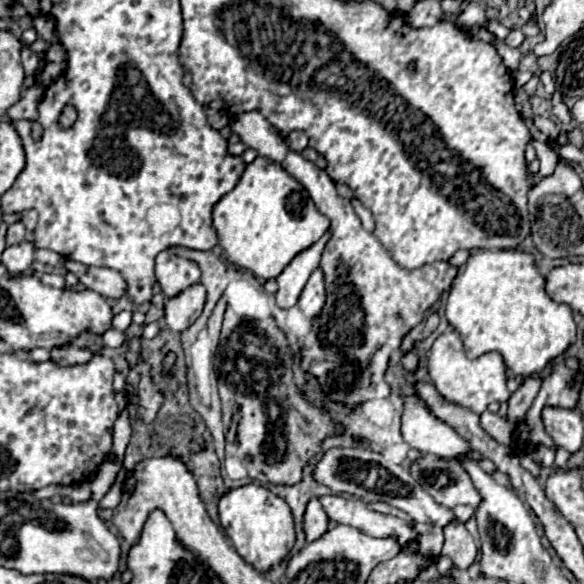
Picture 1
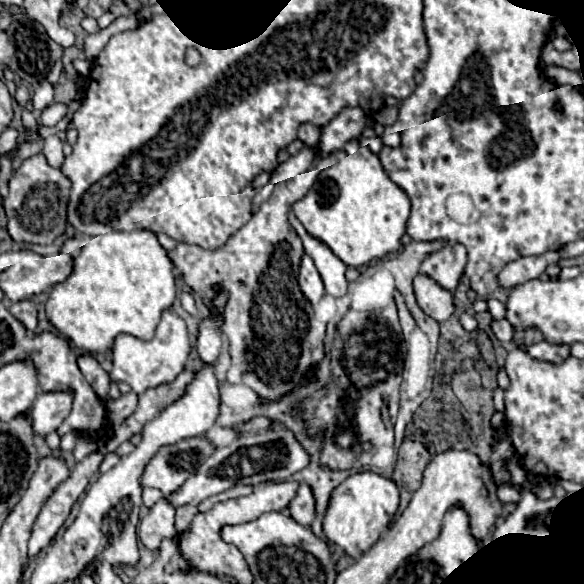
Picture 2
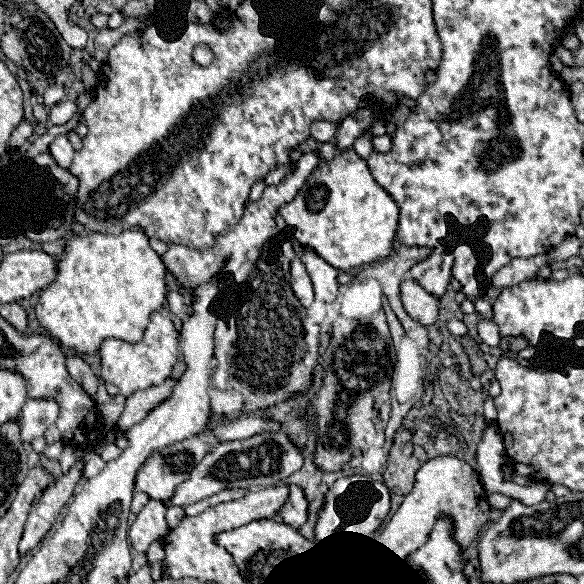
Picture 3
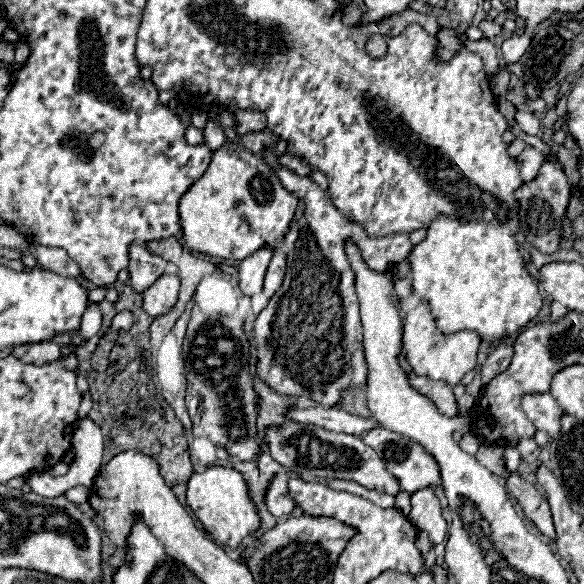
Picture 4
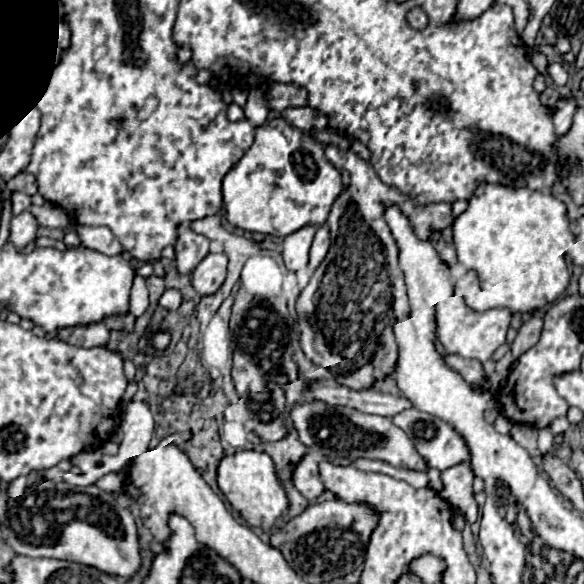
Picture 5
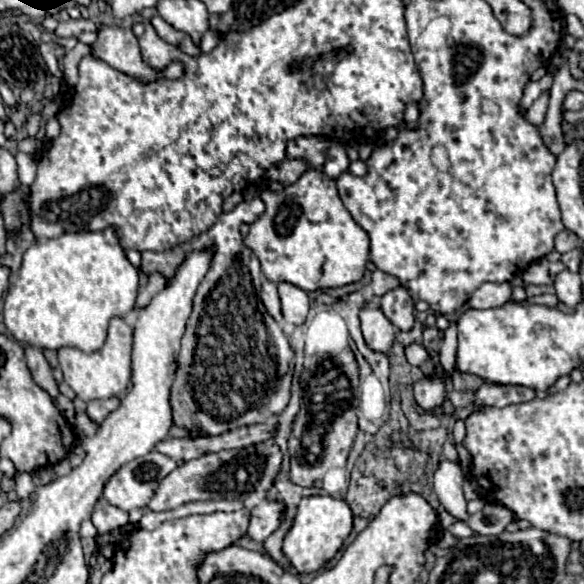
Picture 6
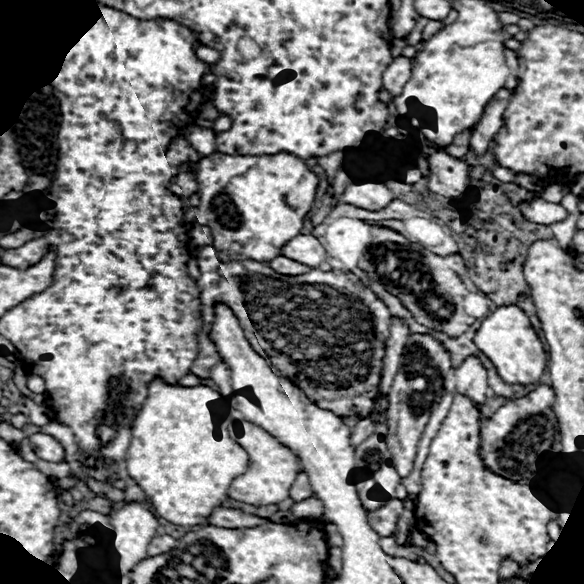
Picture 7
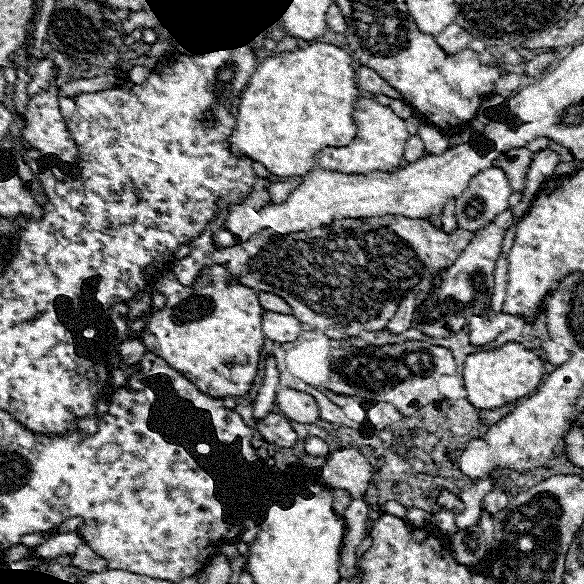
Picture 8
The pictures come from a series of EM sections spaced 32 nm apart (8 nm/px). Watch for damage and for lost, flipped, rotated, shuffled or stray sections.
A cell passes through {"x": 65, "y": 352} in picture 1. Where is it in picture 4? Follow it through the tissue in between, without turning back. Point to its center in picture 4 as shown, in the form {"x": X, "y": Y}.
{"x": 42, "y": 354}

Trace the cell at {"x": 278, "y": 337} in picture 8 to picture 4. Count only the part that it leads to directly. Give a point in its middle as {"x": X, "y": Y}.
{"x": 250, "y": 271}

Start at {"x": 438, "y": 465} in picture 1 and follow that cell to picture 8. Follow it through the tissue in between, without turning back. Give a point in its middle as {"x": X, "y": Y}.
{"x": 488, "y": 194}

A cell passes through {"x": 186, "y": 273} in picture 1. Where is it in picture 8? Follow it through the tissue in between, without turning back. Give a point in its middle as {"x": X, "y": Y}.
{"x": 275, "y": 429}

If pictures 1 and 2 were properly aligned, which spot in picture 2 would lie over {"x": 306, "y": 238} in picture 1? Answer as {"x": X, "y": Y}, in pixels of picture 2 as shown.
{"x": 316, "y": 224}

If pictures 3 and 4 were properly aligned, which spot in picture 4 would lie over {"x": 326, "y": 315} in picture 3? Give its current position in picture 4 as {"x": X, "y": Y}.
{"x": 251, "y": 306}

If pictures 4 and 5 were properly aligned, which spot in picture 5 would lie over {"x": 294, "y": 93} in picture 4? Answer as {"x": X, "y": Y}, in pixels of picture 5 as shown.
{"x": 335, "y": 66}

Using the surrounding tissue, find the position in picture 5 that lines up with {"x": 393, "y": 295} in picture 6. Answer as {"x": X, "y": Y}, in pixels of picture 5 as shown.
{"x": 195, "y": 241}

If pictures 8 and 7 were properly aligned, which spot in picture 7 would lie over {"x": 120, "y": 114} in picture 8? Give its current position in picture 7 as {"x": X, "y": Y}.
{"x": 44, "y": 340}

